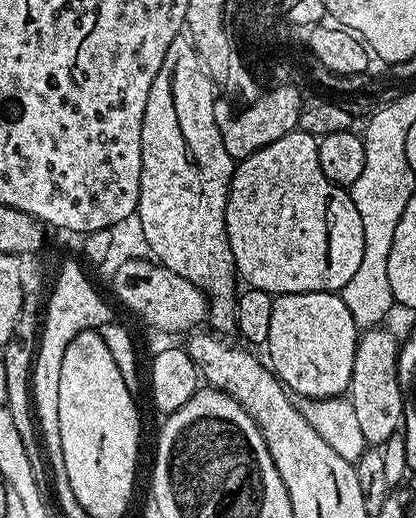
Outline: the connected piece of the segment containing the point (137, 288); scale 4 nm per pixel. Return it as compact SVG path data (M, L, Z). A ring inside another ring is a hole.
M126 259L114 271L114 291L134 315L158 331L193 332L208 319L208 300L200 287L169 271L157 261ZM150 262L150 263L149 263ZM194 327L194 328L193 328Z

